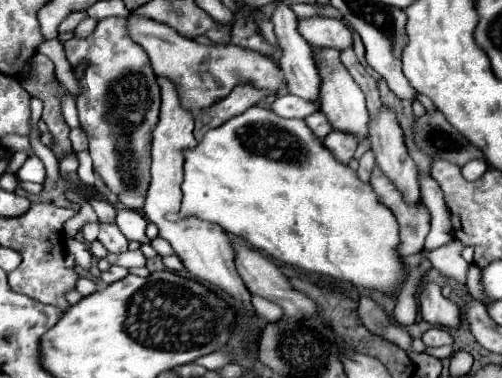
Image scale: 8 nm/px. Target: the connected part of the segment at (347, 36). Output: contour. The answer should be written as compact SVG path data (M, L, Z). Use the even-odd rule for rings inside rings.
M334 18L298 20L298 30L312 46L328 46L336 50L352 48L352 32L342 20Z

